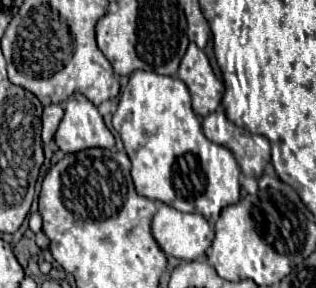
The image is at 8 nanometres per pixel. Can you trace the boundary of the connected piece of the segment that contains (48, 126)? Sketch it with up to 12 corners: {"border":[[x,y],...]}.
{"border":[[51,104],[43,108],[45,144],[53,140],[61,118],[63,106]]}

